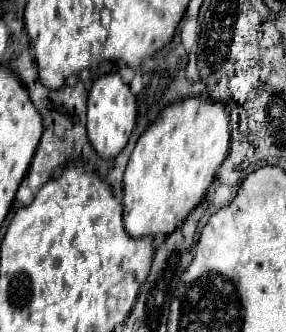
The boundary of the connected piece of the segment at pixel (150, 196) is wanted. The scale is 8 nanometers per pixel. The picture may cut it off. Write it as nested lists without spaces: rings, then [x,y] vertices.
[[[185,97],[165,111],[139,137],[123,179],[123,221],[131,237],[167,235],[195,209],[229,151],[229,113],[209,97]]]

